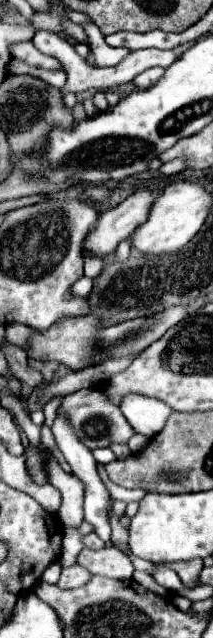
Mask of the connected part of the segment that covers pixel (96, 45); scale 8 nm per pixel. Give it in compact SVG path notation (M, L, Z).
M93 22L83 24L83 30L87 32L87 36L91 38L91 52L95 56L97 66L115 66L119 64L127 54L131 54L129 48L111 48L105 44L103 34L97 30L97 26Z

